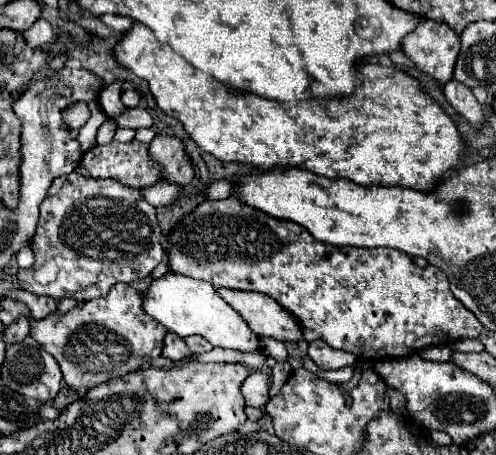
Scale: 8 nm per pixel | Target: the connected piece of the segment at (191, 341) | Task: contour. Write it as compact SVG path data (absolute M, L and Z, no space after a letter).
M200 335L186 337L184 341L186 341L186 345L188 345L188 349L190 349L192 353L204 353L204 351L210 351L210 349L212 349L212 345L210 345L204 337L200 337Z

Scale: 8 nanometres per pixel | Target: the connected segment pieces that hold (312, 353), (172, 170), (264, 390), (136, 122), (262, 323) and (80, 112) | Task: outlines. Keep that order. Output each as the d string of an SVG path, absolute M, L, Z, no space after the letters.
M312 341L310 349L308 349L308 357L318 365L318 369L322 371L332 371L332 369L342 369L348 365L356 363L356 355L348 353L348 351L340 351L334 347L328 347L326 343L320 341Z
M156 135L150 143L150 155L164 167L164 179L188 185L194 179L192 159L184 149L184 143L176 135Z
M252 371L250 377L244 381L242 395L248 407L264 409L270 399L270 377L264 371Z
M134 107L134 109L128 109L122 117L118 117L116 123L118 127L128 127L128 129L152 127L152 115L144 107Z
M217 288L218 295L248 323L256 335L274 337L284 343L302 343L304 331L298 319L280 307L274 299L260 293L246 293L236 289Z
M74 103L62 113L62 117L64 117L64 121L69 127L70 136L76 138L80 129L82 129L82 125L88 121L90 111L88 111L86 103Z

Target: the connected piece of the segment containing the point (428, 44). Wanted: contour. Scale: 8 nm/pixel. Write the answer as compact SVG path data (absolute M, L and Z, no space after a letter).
M422 19L422 23L404 37L402 51L418 69L440 83L446 83L452 79L454 63L460 53L460 35L444 23Z

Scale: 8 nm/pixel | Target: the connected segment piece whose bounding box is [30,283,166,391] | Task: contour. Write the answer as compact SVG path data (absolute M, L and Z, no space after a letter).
M118 283L108 295L78 303L66 315L52 313L42 321L32 321L30 333L54 355L64 381L76 391L86 391L108 379L148 367L150 361L162 353L166 329L144 315L140 309L140 291L126 283Z

